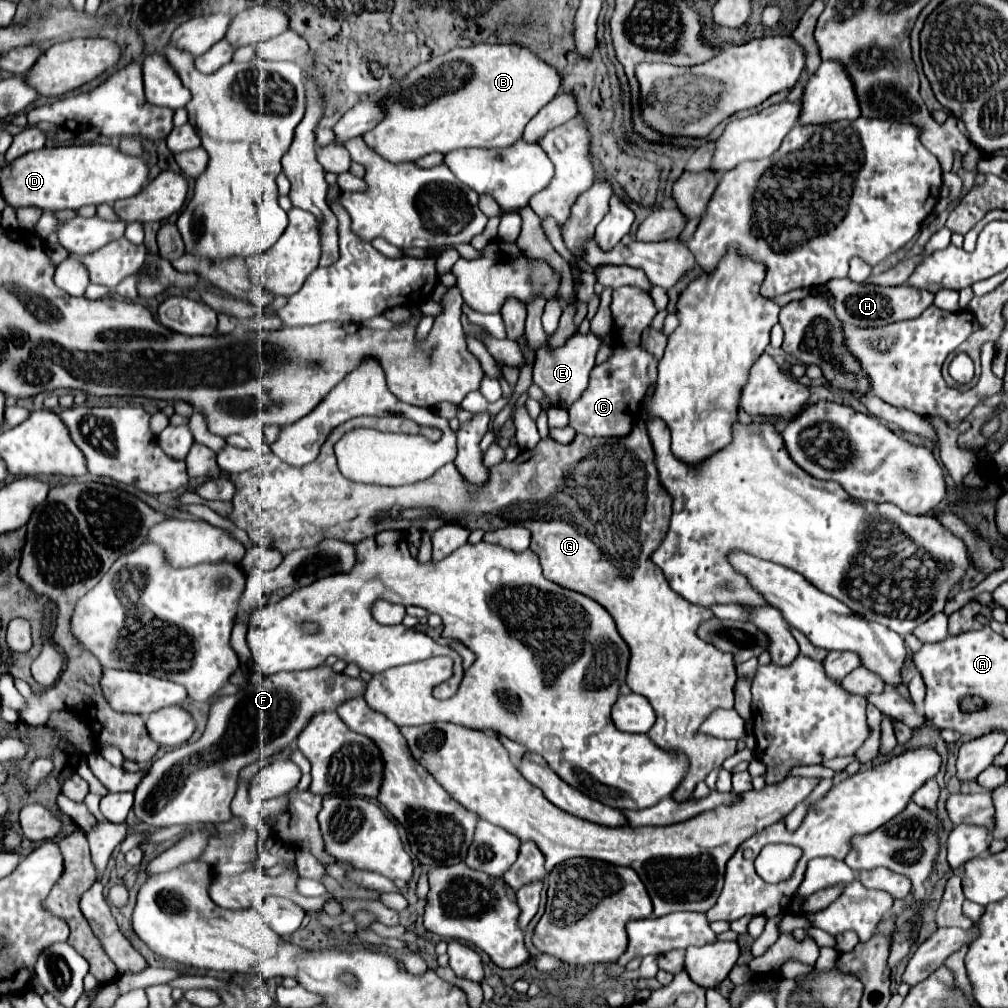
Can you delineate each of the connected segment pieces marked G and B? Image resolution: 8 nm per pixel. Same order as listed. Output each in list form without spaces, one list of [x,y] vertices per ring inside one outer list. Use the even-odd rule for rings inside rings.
[[[401,415],[387,417],[357,417],[337,427],[321,447],[319,457],[305,467],[289,467],[275,455],[267,455],[261,463],[243,473],[225,473],[219,477],[227,477],[237,485],[237,493],[231,499],[231,511],[227,515],[237,527],[247,531],[253,545],[277,549],[283,557],[293,549],[309,549],[319,545],[325,537],[335,537],[347,543],[359,543],[361,539],[373,537],[385,529],[407,531],[409,527],[435,531],[445,521],[461,521],[469,525],[469,529],[499,529],[505,525],[523,525],[533,533],[531,551],[539,555],[543,575],[567,589],[583,593],[585,597],[603,605],[613,617],[617,631],[625,639],[631,651],[629,669],[627,669],[627,685],[633,693],[639,693],[649,699],[655,709],[657,721],[653,729],[647,733],[653,743],[657,743],[665,751],[677,751],[687,755],[689,771],[683,777],[681,785],[671,793],[677,801],[687,801],[699,781],[703,781],[711,769],[721,767],[723,761],[737,753],[737,741],[723,741],[713,735],[699,733],[701,723],[709,717],[713,709],[733,709],[733,685],[737,679],[735,661],[731,653],[723,653],[715,649],[711,643],[705,643],[697,637],[699,621],[713,617],[713,613],[705,607],[697,607],[677,595],[661,569],[653,563],[651,555],[661,545],[661,539],[667,533],[667,525],[671,519],[671,497],[659,481],[655,451],[649,439],[649,431],[643,419],[639,419],[629,437],[623,439],[587,439],[585,435],[577,435],[571,445],[559,445],[553,439],[543,439],[537,443],[533,451],[521,453],[513,463],[501,463],[491,467],[489,485],[483,489],[473,489],[453,463],[443,465],[429,479],[403,485],[403,487],[383,487],[383,485],[367,485],[353,483],[345,479],[337,467],[333,445],[351,429],[369,427],[377,431],[389,433],[413,433],[425,435],[427,439],[439,437],[439,429],[421,427],[415,421],[409,421]],[[401,509],[415,509],[415,519],[399,517]]]
[[[487,43],[455,47],[397,79],[385,91],[383,121],[361,137],[391,163],[417,161],[433,151],[447,153],[457,147],[507,147],[521,139],[529,119],[557,95],[559,87],[559,73],[525,47]],[[453,63],[463,63],[471,69],[467,81],[465,73],[455,81]]]

